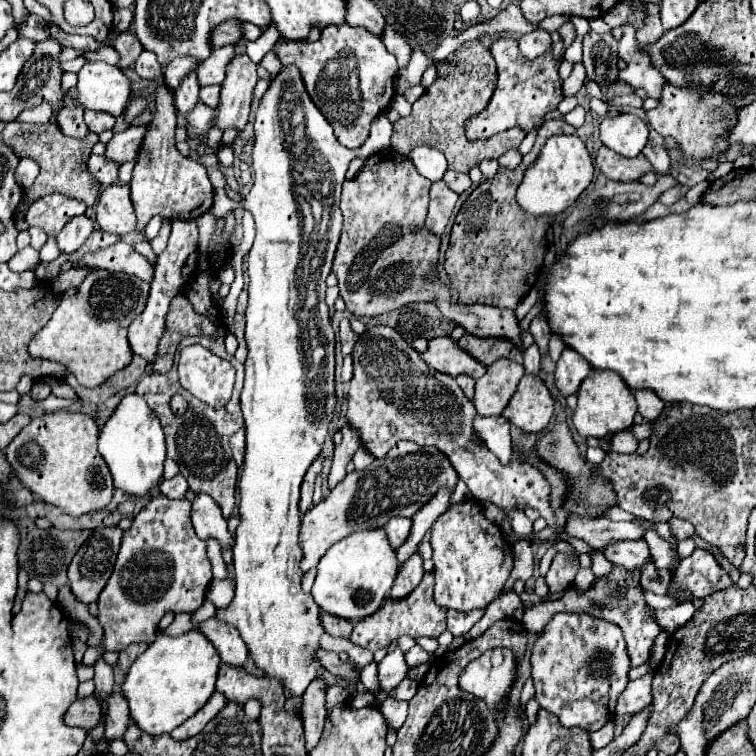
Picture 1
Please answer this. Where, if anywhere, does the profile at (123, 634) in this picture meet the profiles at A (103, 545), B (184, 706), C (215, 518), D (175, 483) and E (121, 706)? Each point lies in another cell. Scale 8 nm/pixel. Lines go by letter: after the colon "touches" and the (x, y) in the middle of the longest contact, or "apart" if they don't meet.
A: touches (113, 566)
B: touches (154, 638)
C: touches (192, 524)
D: touches (169, 497)
E: apart

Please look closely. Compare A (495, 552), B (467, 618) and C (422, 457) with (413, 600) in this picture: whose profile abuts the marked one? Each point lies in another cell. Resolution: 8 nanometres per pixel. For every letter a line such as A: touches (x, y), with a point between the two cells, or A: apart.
A: touches (433, 593)
B: touches (445, 619)
C: apart

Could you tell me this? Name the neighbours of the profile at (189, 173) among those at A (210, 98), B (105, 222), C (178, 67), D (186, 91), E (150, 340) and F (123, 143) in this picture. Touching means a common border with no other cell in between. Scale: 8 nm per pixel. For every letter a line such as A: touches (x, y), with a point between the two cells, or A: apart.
A: apart
B: touches (133, 206)
C: touches (166, 84)
D: touches (174, 101)
E: touches (182, 219)
F: touches (139, 142)

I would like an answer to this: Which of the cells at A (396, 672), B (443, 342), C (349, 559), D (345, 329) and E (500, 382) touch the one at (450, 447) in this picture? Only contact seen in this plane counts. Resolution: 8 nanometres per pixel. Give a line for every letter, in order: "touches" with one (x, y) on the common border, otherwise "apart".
A: apart
B: touches (435, 367)
C: apart
D: touches (354, 345)
E: touches (474, 406)

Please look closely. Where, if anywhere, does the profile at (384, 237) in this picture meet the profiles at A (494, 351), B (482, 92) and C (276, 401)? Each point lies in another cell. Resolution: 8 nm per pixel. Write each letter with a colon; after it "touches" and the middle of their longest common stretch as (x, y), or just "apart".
A: touches (493, 337)
B: touches (398, 152)
C: touches (342, 224)

